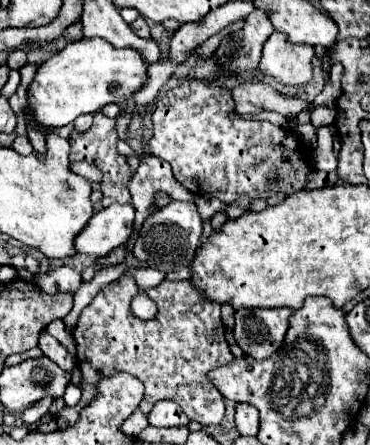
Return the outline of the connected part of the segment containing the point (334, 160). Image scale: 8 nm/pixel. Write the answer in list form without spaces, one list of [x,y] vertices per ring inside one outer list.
[[[330,125],[328,127],[320,127],[318,129],[318,149],[312,153],[312,161],[316,169],[322,171],[334,171],[338,165],[338,157],[332,149],[332,133],[330,133]]]

